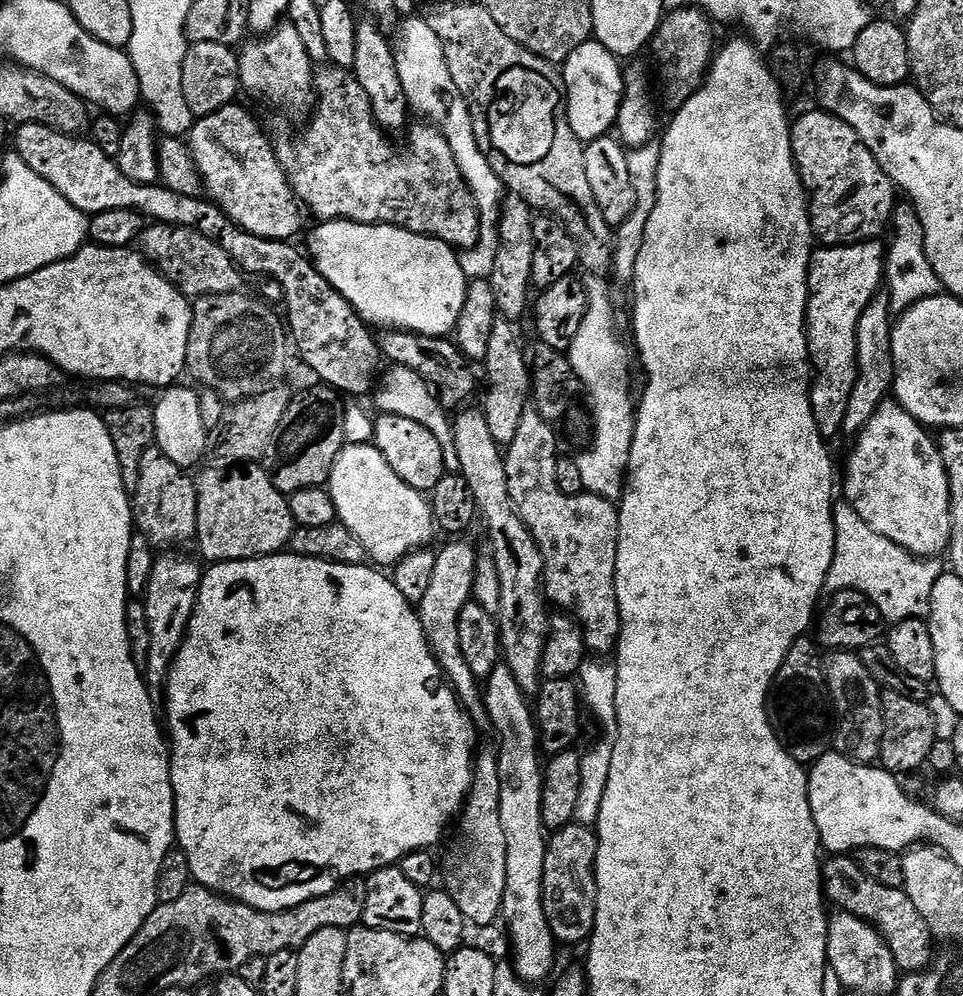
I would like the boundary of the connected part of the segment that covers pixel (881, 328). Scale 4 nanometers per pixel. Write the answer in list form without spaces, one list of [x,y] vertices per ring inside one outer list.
[[[878,294],[862,310],[862,318],[858,318],[858,334],[856,335],[856,381],[854,391],[850,393],[850,402],[846,406],[843,435],[849,438],[859,436],[860,431],[874,418],[874,410],[883,400],[889,399],[893,391],[894,358],[892,357],[892,325],[894,313],[887,295]]]

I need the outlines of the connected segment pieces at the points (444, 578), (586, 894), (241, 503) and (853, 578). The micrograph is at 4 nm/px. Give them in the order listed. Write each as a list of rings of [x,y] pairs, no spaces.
[[[464,538],[449,539],[449,544],[436,552],[434,574],[430,577],[430,586],[426,586],[426,594],[422,594],[418,615],[428,644],[432,647],[432,655],[439,662],[445,680],[451,684],[452,691],[464,706],[464,711],[472,717],[472,723],[483,726],[489,723],[489,719],[488,711],[484,708],[482,684],[474,674],[470,674],[470,666],[466,666],[466,658],[462,658],[462,642],[458,638],[458,614],[462,614],[462,606],[472,600],[478,559],[478,552],[466,541]]]
[[[575,822],[551,833],[547,842],[546,866],[542,870],[542,898],[546,922],[561,945],[583,945],[591,937],[596,925],[596,855],[600,842],[589,825]]]
[[[259,463],[247,466],[208,466],[201,476],[195,477],[198,518],[196,519],[195,543],[200,543],[199,555],[212,564],[225,564],[235,560],[256,560],[260,556],[283,553],[291,545],[292,533],[297,525],[288,509],[288,496],[279,492],[270,482],[268,471]]]
[[[840,502],[832,509],[834,514],[834,526],[836,527],[836,545],[834,546],[834,562],[830,562],[830,574],[826,574],[825,589],[829,593],[845,592],[853,588],[855,592],[866,594],[877,606],[878,610],[884,616],[885,621],[895,622],[905,620],[906,618],[924,618],[927,617],[930,610],[930,602],[934,594],[934,582],[943,576],[946,568],[939,559],[921,558],[912,555],[902,546],[890,542],[890,538],[882,538],[846,502]]]

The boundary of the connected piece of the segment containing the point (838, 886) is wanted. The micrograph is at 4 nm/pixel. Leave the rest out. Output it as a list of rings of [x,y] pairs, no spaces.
[[[848,854],[829,855],[823,861],[822,875],[824,877],[825,897],[831,903],[833,900],[836,903],[835,907],[839,911],[848,912],[851,916],[856,916],[864,921],[865,924],[872,925],[879,932],[880,937],[890,946],[890,950],[896,959],[896,967],[901,973],[922,972],[932,963],[934,959],[934,951],[932,952],[932,944],[934,945],[933,934],[926,926],[926,921],[922,918],[922,914],[918,914],[918,909],[914,907],[914,902],[910,902],[910,898],[904,893],[903,888],[882,886],[882,882],[874,882],[874,878],[870,878],[870,874],[866,874],[866,870],[862,870],[859,863]]]

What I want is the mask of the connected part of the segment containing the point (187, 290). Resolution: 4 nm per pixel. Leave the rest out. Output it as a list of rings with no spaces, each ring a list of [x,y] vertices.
[[[149,223],[140,233],[138,251],[160,275],[180,289],[180,293],[189,298],[202,296],[221,296],[241,291],[245,287],[245,273],[210,238],[192,228],[183,228],[173,224]]]

